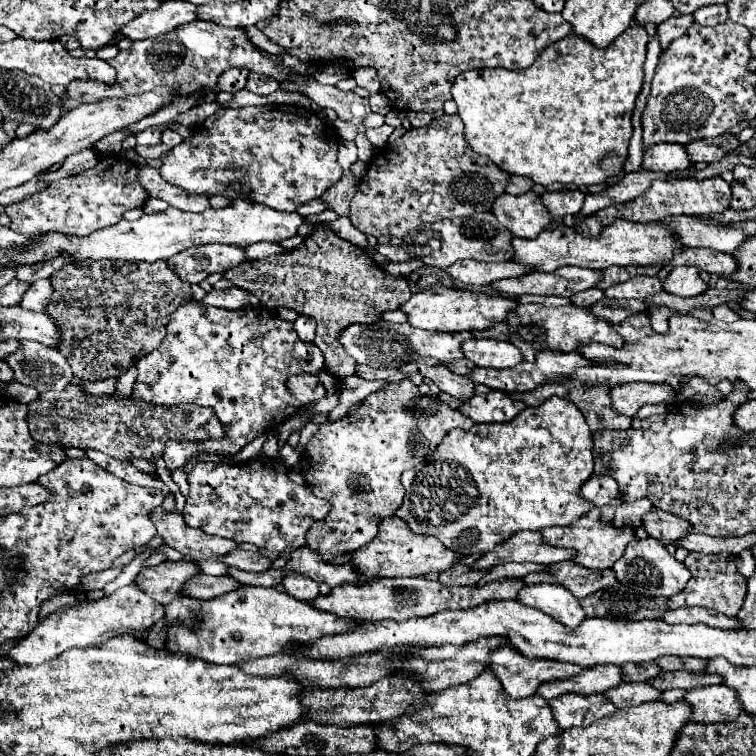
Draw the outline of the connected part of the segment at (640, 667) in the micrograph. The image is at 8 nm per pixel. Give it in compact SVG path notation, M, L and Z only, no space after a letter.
M626 664L622 672L626 674L626 682L646 682L658 676L660 668L656 664Z

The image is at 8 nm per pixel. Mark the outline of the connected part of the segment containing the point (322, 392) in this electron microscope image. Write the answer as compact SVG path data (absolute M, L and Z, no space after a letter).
M298 374L298 376L290 376L286 382L288 390L292 392L292 396L302 404L302 406L310 406L316 400L322 400L326 396L326 388L318 382L316 376L312 374Z

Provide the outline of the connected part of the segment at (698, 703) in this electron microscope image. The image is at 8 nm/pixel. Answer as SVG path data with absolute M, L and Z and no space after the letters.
M704 686L686 692L684 700L694 704L694 722L718 724L734 722L744 712L744 706L728 686Z

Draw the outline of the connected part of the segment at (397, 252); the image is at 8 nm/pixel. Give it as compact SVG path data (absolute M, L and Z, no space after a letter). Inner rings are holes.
M390 244L374 246L374 250L380 252L380 254L384 254L390 262L408 262L408 260L410 260L410 256L408 256L402 248L394 248L394 246L390 246Z

